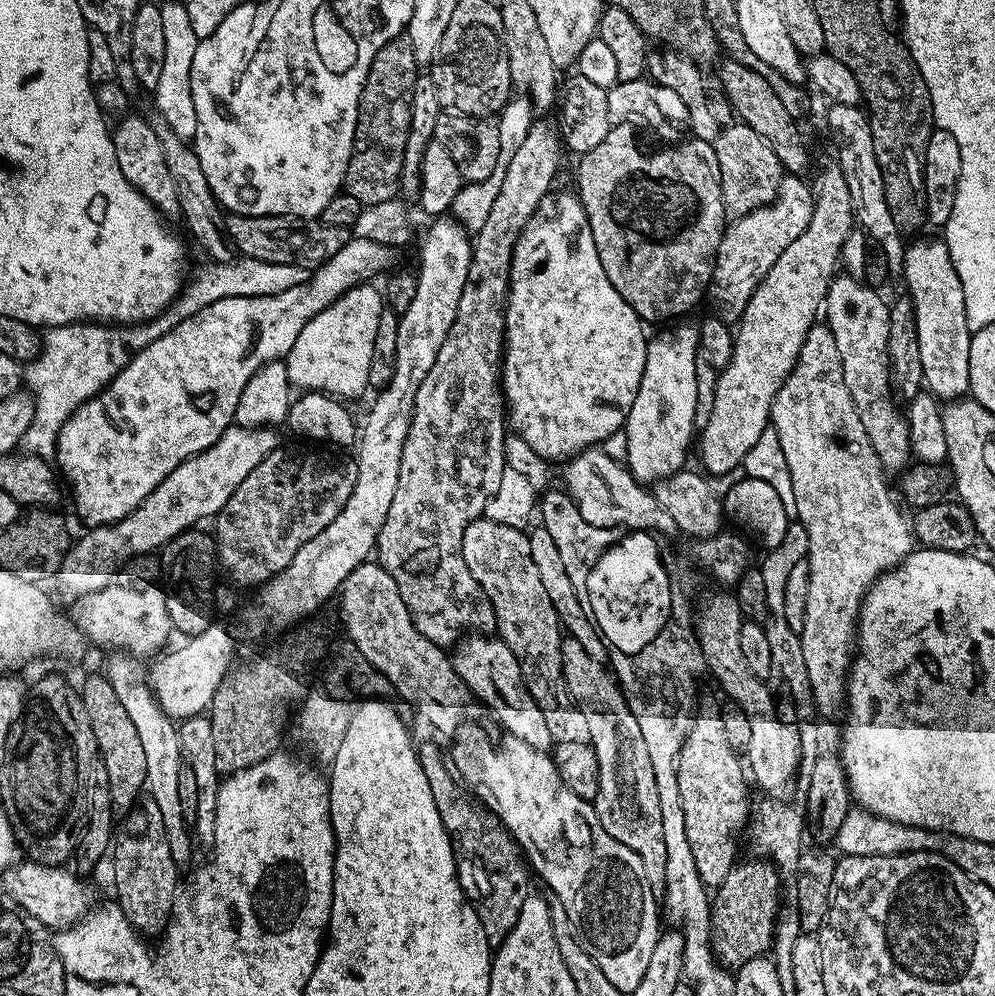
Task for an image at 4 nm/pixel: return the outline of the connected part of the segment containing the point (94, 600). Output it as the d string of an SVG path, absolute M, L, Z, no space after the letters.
M109 586L101 592L80 597L75 605L74 623L83 639L93 640L100 648L127 652L137 658L145 658L151 652L159 653L165 647L163 644L168 635L174 632L166 610L165 589L160 586L119 587Z

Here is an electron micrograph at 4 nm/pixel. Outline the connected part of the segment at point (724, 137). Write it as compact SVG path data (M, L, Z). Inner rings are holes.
M733 122L721 127L714 147L716 150L715 171L718 173L724 215L728 218L745 216L758 210L763 204L770 204L778 194L780 179L785 176L784 167L780 165L778 154L750 126Z

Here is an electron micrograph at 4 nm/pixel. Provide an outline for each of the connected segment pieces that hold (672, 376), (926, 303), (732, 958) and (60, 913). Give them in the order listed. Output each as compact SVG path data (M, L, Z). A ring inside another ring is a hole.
M676 322L671 326L664 326L660 333L655 337L654 335L648 341L648 349L646 350L646 366L642 374L642 382L638 386L638 394L634 398L634 406L630 406L630 414L624 422L623 432L626 434L626 442L628 443L628 458L626 467L632 473L635 480L639 480L641 484L648 486L658 480L664 480L667 476L673 476L675 472L681 471L685 467L684 464L688 460L688 447L693 447L694 444L694 429L696 423L694 422L694 406L698 402L698 378L696 377L696 353L700 346L700 330L695 323L680 324L684 322Z
M917 237L905 247L902 279L910 293L918 330L918 352L921 355L923 383L941 401L961 399L969 386L969 356L972 331L966 322L962 282L954 270L949 247L943 237Z
M760 856L752 860L740 860L731 868L726 878L713 891L710 903L712 906L712 950L716 959L725 966L739 966L750 962L750 958L767 953L772 947L773 932L776 928L778 915L776 911L782 908L781 876L773 861Z
M20 862L15 866L7 868L2 873L3 891L16 899L19 907L25 908L30 914L34 914L34 918L38 918L38 922L42 922L49 930L63 930L71 928L85 912L93 907L92 892L88 889L88 884L75 871L67 872L69 869L64 866L45 866L35 862Z

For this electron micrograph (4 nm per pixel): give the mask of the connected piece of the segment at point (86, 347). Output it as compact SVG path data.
M249 256L232 258L227 262L207 262L201 268L191 269L186 283L180 289L171 308L154 319L131 326L109 326L104 322L77 322L47 329L43 333L40 355L27 361L22 380L34 393L34 418L22 441L25 453L51 461L56 455L56 443L62 426L90 398L97 396L117 374L126 367L131 357L141 352L150 342L162 338L178 322L198 314L202 306L218 302L218 298L269 296L282 294L292 286L302 286L308 280L309 269L289 264L262 262Z

